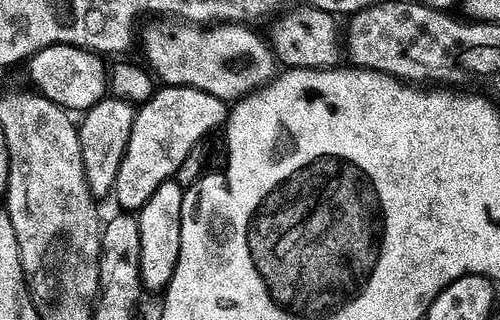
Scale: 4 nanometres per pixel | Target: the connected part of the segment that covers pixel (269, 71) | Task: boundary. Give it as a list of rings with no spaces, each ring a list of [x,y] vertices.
[[[157,22],[154,28],[151,28],[147,32],[147,36],[143,38],[143,44],[145,40],[145,56],[149,59],[149,64],[151,67],[157,71],[157,76],[162,81],[160,82],[165,86],[181,86],[184,85],[186,88],[194,88],[195,90],[203,90],[207,94],[211,94],[215,98],[219,98],[220,100],[224,100],[226,104],[233,106],[238,102],[245,99],[246,96],[252,96],[264,89],[266,85],[270,83],[278,75],[277,68],[279,69],[279,61],[275,55],[274,49],[271,47],[270,41],[268,39],[265,40],[261,36],[256,36],[254,29],[249,26],[217,26],[212,30],[206,30],[201,26],[181,26],[185,28],[172,28],[172,23],[169,22]]]

